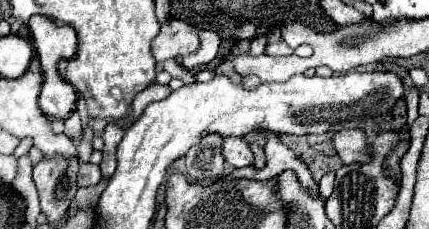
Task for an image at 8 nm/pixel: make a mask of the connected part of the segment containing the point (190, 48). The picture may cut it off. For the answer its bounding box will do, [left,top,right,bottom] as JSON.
[151,19,199,63]

